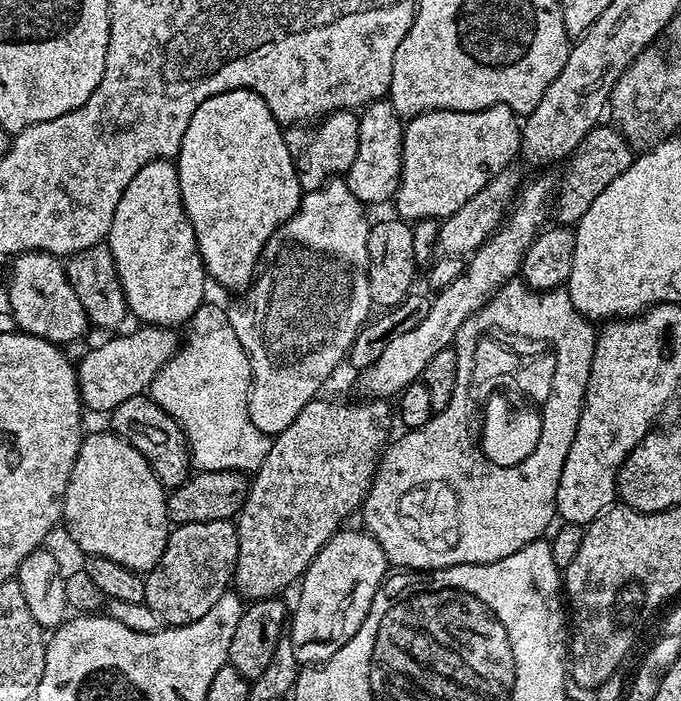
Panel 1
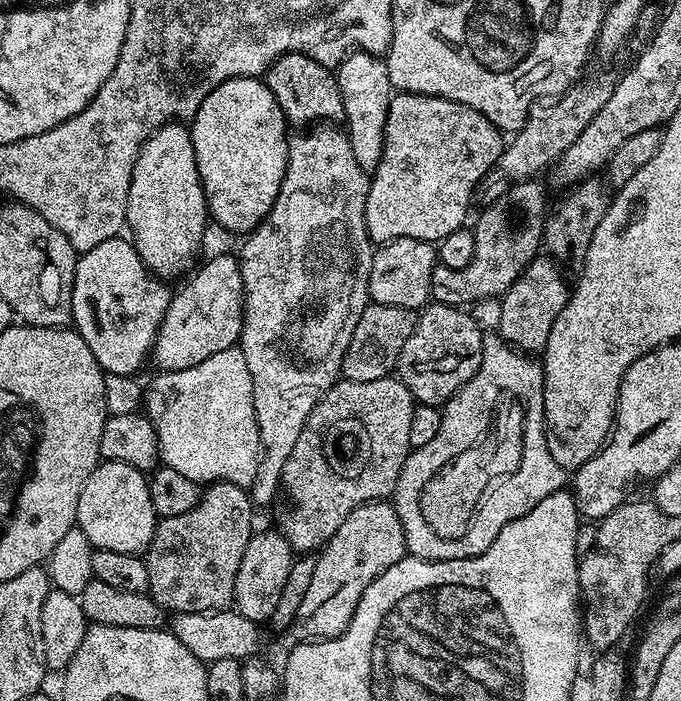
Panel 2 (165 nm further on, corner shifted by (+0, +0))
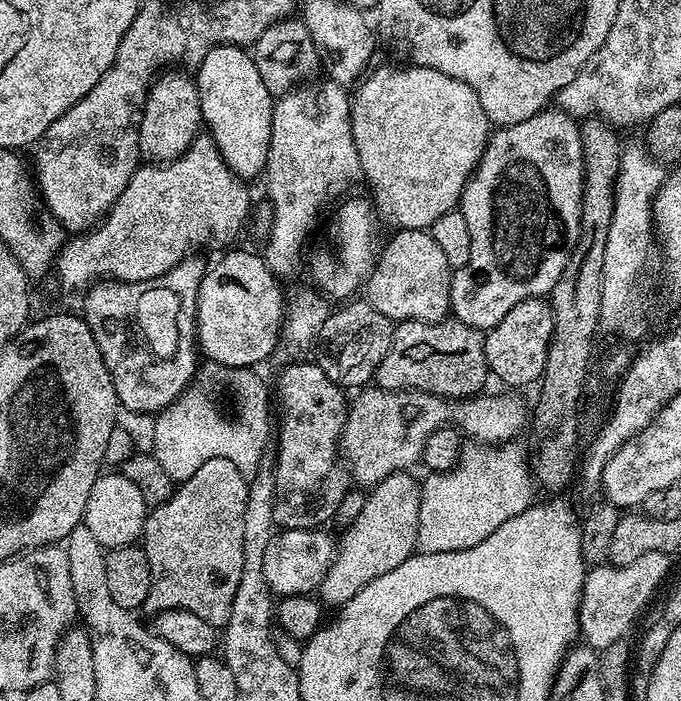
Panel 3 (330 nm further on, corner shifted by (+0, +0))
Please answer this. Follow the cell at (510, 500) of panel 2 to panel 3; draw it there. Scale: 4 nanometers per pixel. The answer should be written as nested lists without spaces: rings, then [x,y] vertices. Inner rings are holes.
[[[472,442],[469,446],[461,447],[460,458],[449,472],[434,472],[423,477],[420,485],[420,513],[418,514],[418,538],[417,545],[425,552],[453,552],[454,550],[466,550],[470,546],[478,546],[478,542],[482,542],[486,538],[490,538],[490,534],[494,534],[494,530],[498,530],[498,526],[502,526],[502,522],[506,522],[510,518],[514,518],[518,514],[522,514],[528,508],[532,507],[534,497],[532,497],[532,484],[534,488],[534,480],[530,473],[530,452],[518,446],[515,443],[506,443],[499,446],[489,446],[479,442]]]

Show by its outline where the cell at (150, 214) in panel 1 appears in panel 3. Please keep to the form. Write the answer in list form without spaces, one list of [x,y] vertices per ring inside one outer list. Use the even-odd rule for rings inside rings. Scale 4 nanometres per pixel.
[[[184,70],[161,72],[152,81],[152,89],[149,90],[144,103],[138,134],[143,159],[148,162],[177,160],[192,145],[197,136],[201,135],[203,123],[195,79]]]

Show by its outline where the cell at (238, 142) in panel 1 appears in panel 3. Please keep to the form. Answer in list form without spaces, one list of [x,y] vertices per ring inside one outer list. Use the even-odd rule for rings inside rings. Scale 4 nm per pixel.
[[[217,44],[206,58],[202,58],[195,69],[194,79],[203,127],[232,172],[241,180],[252,182],[268,167],[274,97],[270,90],[266,90],[266,82],[262,82],[262,74],[258,74],[258,66],[254,66],[251,51],[239,44]]]

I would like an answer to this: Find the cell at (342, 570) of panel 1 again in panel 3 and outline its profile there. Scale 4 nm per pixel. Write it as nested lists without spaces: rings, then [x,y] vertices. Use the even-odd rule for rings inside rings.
[[[408,470],[395,472],[390,474],[390,478],[378,482],[368,492],[362,514],[354,518],[350,527],[343,529],[344,538],[339,540],[332,564],[326,570],[326,578],[322,578],[318,589],[319,599],[325,605],[344,604],[354,598],[354,594],[358,594],[362,586],[386,574],[386,570],[402,566],[402,562],[406,562],[406,558],[410,558],[417,551],[421,481],[415,480],[412,474]]]

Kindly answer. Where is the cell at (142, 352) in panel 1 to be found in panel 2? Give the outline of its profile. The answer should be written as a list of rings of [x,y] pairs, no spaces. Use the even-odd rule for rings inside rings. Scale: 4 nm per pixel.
[[[235,255],[216,256],[201,266],[188,280],[185,288],[176,288],[172,293],[172,301],[162,318],[162,326],[158,330],[156,340],[152,343],[150,353],[151,363],[157,364],[160,372],[186,370],[197,366],[200,362],[210,358],[212,354],[237,346],[244,321],[244,283],[240,273],[240,261]]]

